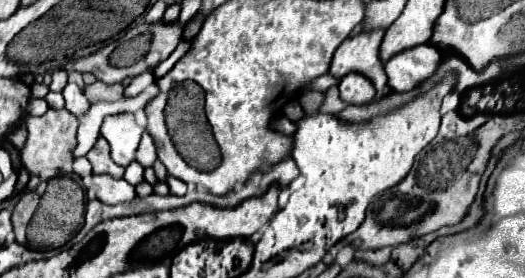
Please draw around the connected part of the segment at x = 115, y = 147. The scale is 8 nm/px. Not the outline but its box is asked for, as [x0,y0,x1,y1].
[101,113,145,167]

